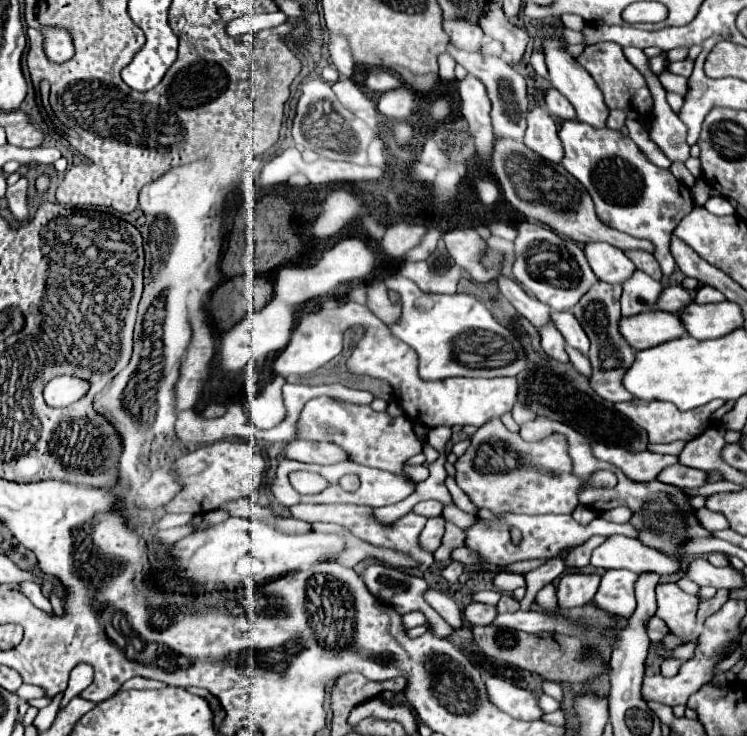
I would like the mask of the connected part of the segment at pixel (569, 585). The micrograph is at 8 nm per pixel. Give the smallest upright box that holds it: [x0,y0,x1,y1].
[556,573,600,609]

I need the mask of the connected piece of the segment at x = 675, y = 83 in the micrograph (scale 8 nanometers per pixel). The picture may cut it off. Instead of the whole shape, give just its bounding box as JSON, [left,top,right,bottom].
[658,71,688,95]

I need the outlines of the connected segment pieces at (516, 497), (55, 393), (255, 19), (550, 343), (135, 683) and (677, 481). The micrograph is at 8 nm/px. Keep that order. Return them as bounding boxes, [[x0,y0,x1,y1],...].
[[456,419,614,515],[44,375,90,407],[228,11,288,35],[538,319,568,363],[119,677,166,692],[658,465,708,487]]

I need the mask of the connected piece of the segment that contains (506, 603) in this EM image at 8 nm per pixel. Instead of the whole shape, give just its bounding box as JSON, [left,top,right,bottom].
[496,595,520,613]

